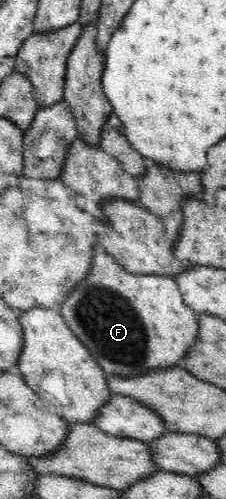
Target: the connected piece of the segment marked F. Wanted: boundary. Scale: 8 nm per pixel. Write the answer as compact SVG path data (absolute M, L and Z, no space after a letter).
M100 243L95 246L89 275L67 296L60 315L105 374L132 378L150 370L181 366L187 350L200 336L199 314L186 307L175 277L128 273Z

